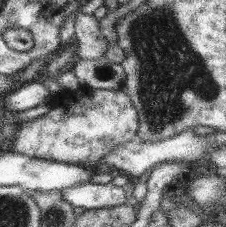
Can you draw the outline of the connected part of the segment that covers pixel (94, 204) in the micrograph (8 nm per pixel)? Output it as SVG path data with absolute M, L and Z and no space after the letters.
M83 182L76 186L61 189L60 196L73 208L85 210L98 210L99 208L112 208L121 204L130 203L125 199L123 188L113 184L91 184Z

